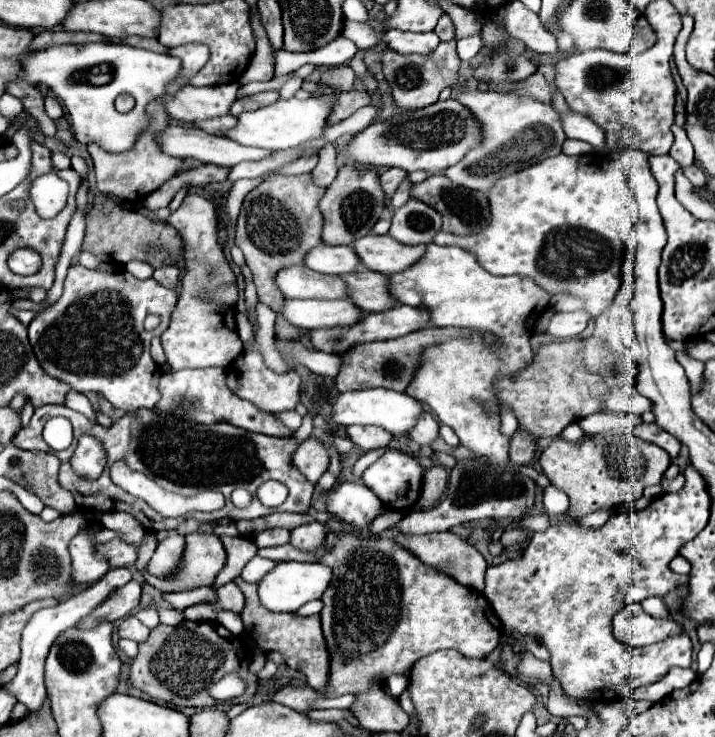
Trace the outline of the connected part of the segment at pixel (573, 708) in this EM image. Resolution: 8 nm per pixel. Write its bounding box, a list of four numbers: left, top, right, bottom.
[547,675,589,719]

